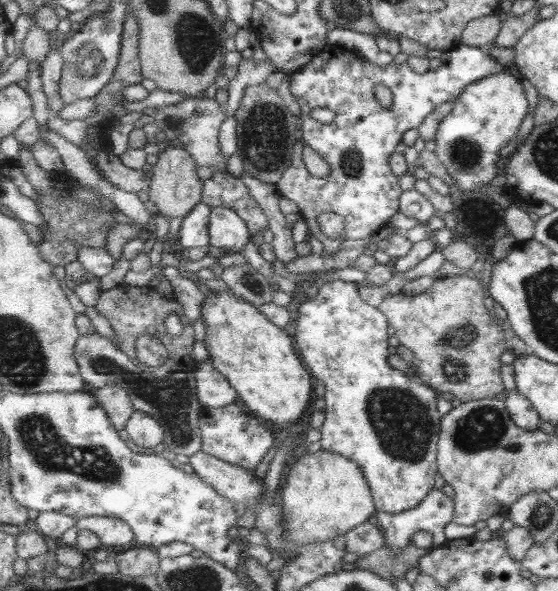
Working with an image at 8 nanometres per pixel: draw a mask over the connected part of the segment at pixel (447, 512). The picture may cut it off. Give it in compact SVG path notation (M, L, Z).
M434 489L417 508L390 514L378 511L377 525L383 530L385 546L391 550L403 550L412 543L413 536L421 530L434 533L433 547L444 541L443 528L454 514L454 499Z

